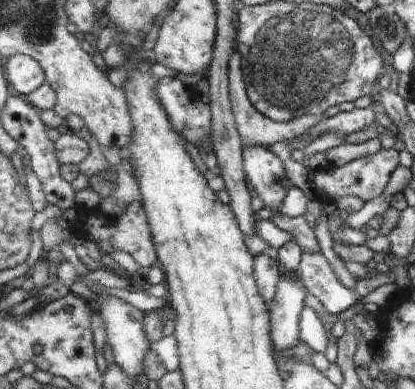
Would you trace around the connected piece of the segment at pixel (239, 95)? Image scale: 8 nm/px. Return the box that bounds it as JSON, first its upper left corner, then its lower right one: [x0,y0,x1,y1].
[229,48,325,147]

